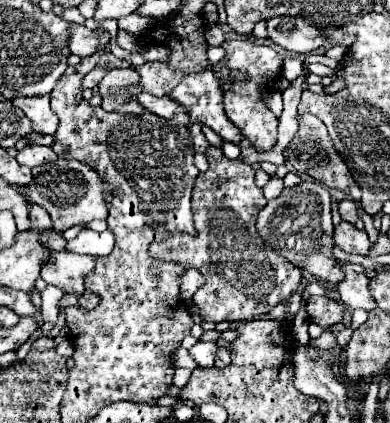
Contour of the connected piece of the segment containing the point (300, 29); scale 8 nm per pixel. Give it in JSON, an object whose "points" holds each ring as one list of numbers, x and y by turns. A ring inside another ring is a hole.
{"points":[[274,16,266,20,268,38,294,54,310,54,324,44,324,34,308,24,308,20,292,20,292,16]]}

